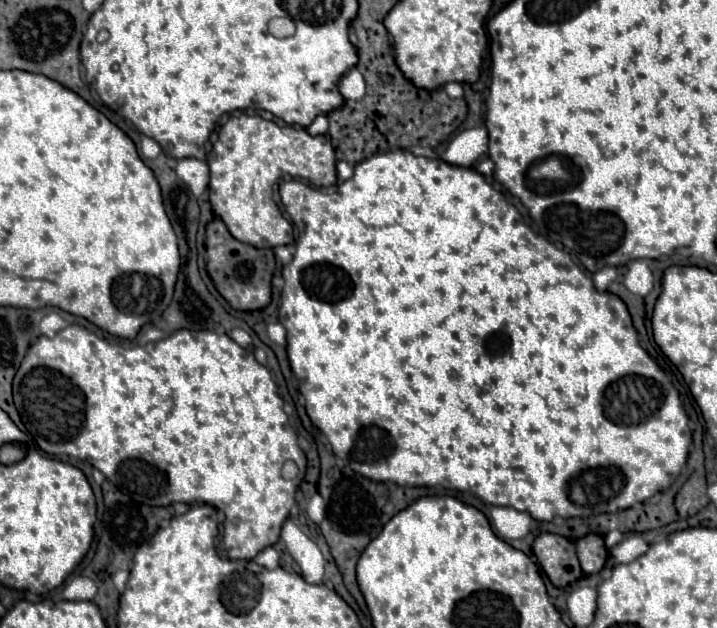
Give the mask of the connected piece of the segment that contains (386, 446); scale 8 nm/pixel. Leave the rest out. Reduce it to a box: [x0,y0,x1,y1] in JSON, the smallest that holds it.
[278,150,692,522]

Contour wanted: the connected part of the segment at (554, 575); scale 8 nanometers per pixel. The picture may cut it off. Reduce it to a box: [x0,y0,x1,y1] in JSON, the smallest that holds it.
[532,534,582,588]

